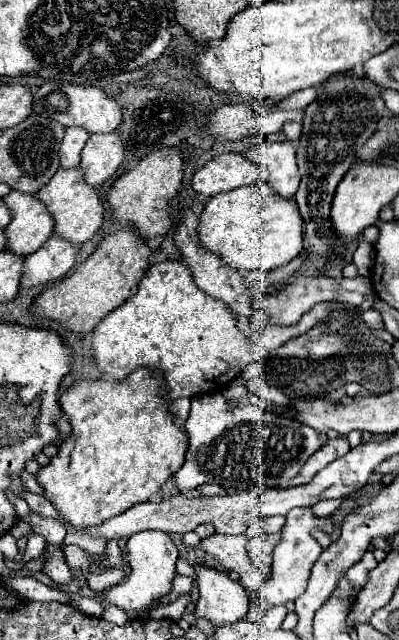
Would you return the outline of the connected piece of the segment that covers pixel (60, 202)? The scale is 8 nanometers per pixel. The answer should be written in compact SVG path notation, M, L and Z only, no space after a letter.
M70 167L70 169L58 169L56 175L50 179L50 183L38 191L38 199L42 203L46 203L48 211L52 213L56 225L54 225L54 235L64 237L68 241L74 243L84 243L88 241L104 223L104 215L106 215L106 201L102 197L102 193L94 187L88 187L88 183L84 183L84 173L80 171L80 167Z

